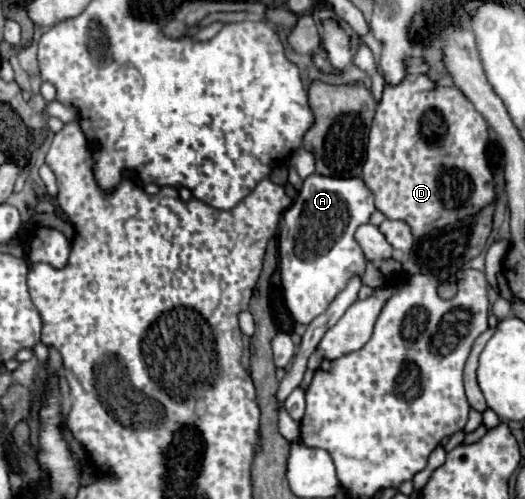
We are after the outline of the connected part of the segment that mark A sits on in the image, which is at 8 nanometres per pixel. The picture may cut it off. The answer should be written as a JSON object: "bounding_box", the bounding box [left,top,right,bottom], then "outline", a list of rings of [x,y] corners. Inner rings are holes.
{"bounding_box":[278,174,374,324],"outline":[[[312,174],[304,180],[304,186],[296,196],[294,204],[282,216],[278,236],[284,300],[296,322],[310,324],[318,314],[322,314],[328,308],[332,298],[336,298],[336,294],[348,284],[348,278],[352,278],[354,274],[364,274],[366,258],[358,242],[354,240],[354,232],[358,226],[368,224],[374,210],[374,196],[360,178],[326,178],[320,174]]]}

